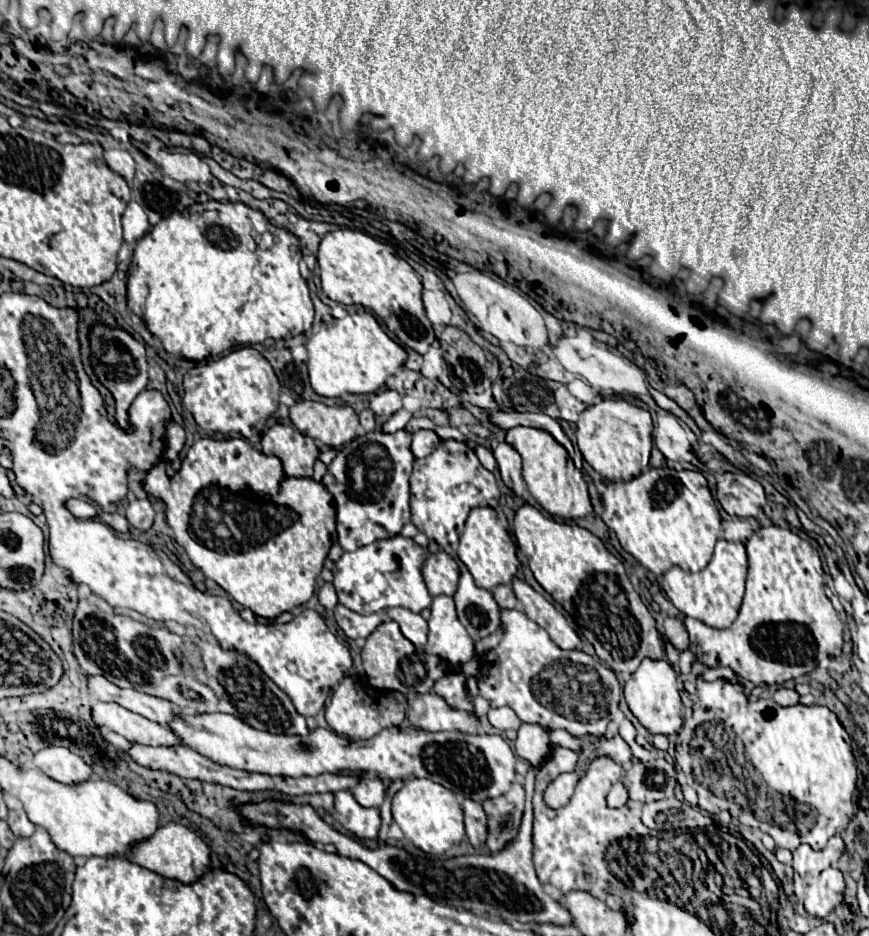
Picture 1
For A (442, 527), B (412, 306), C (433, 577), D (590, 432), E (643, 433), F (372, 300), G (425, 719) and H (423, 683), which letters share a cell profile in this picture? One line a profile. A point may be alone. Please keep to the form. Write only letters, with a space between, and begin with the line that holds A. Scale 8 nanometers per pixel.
A
B F
C
D E
G
H

